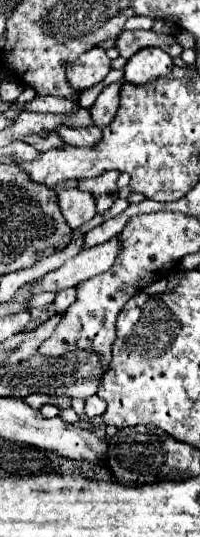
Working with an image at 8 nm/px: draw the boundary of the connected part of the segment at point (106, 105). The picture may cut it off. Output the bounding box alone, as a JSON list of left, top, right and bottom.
[89,82,121,128]

